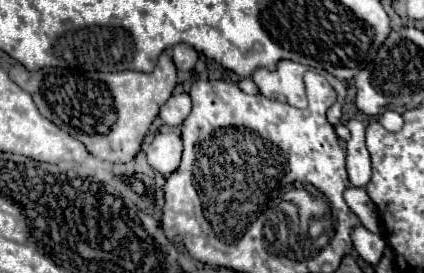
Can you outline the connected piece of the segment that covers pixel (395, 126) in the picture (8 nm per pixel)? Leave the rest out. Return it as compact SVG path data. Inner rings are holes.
M392 110L384 112L384 114L378 118L378 122L380 122L386 130L390 130L390 132L398 132L398 130L402 128L402 116L400 116L398 112L392 112Z

